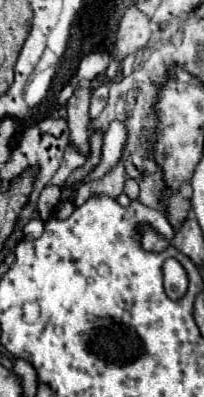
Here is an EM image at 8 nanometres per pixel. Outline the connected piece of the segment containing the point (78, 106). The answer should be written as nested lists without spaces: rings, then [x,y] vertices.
[[[79,86],[67,102],[69,144],[83,156],[89,156],[89,100],[91,90],[87,86]]]

